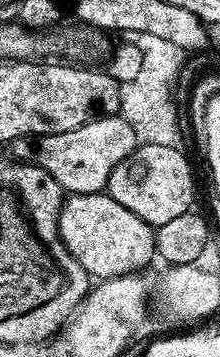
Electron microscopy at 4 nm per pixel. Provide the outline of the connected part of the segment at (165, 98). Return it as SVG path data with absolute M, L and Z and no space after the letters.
M124 29L118 31L116 37L120 43L132 44L142 53L142 68L140 68L136 81L119 84L119 115L132 125L137 144L161 145L180 149L184 143L184 136L178 129L178 118L173 104L173 90L178 82L179 73L186 65L187 52L180 49L178 45L173 45L172 41L163 40L153 36L152 33Z

